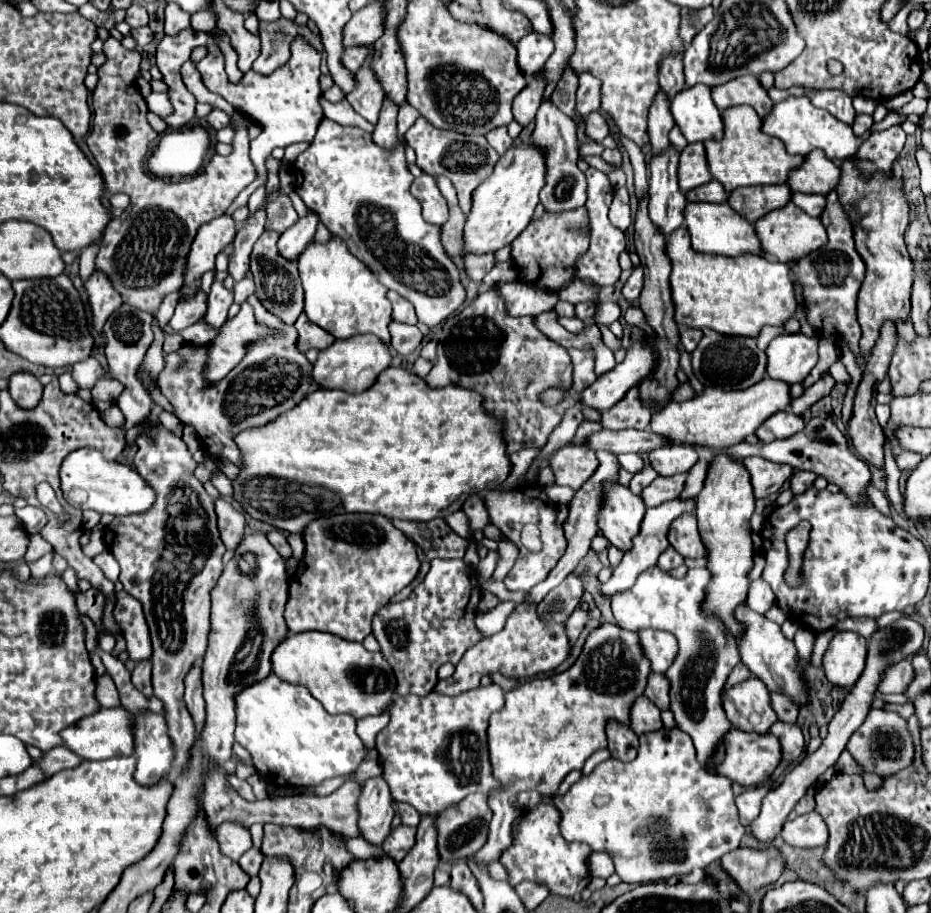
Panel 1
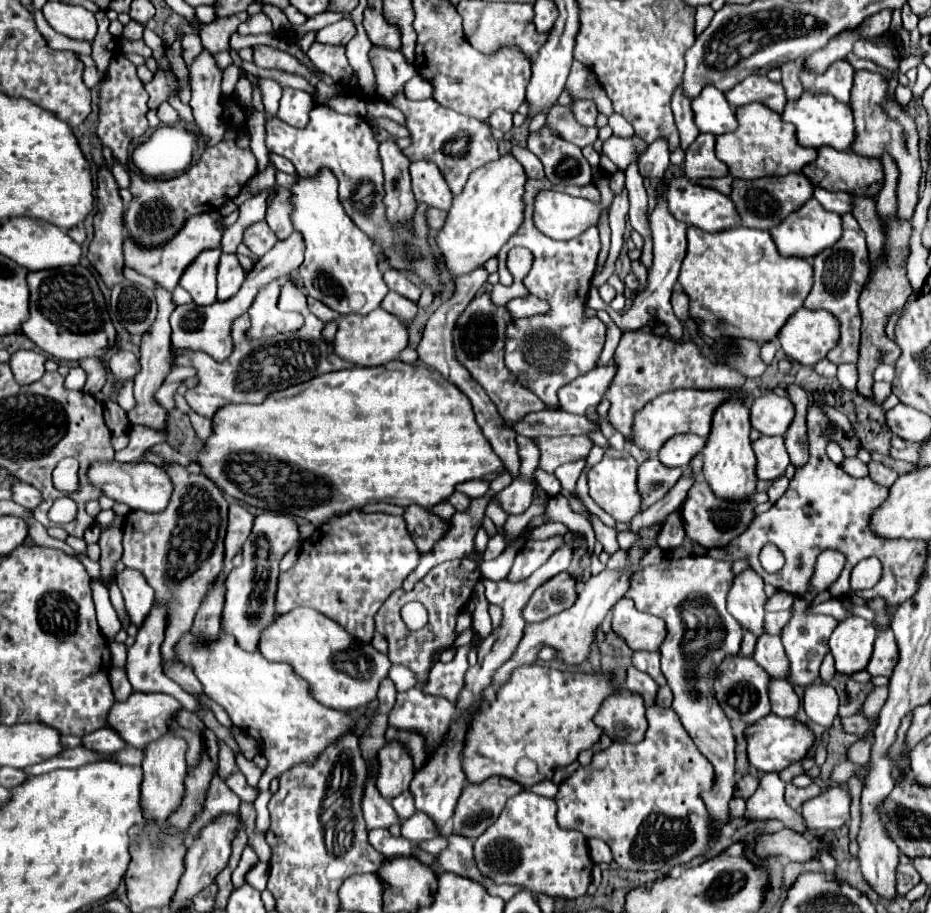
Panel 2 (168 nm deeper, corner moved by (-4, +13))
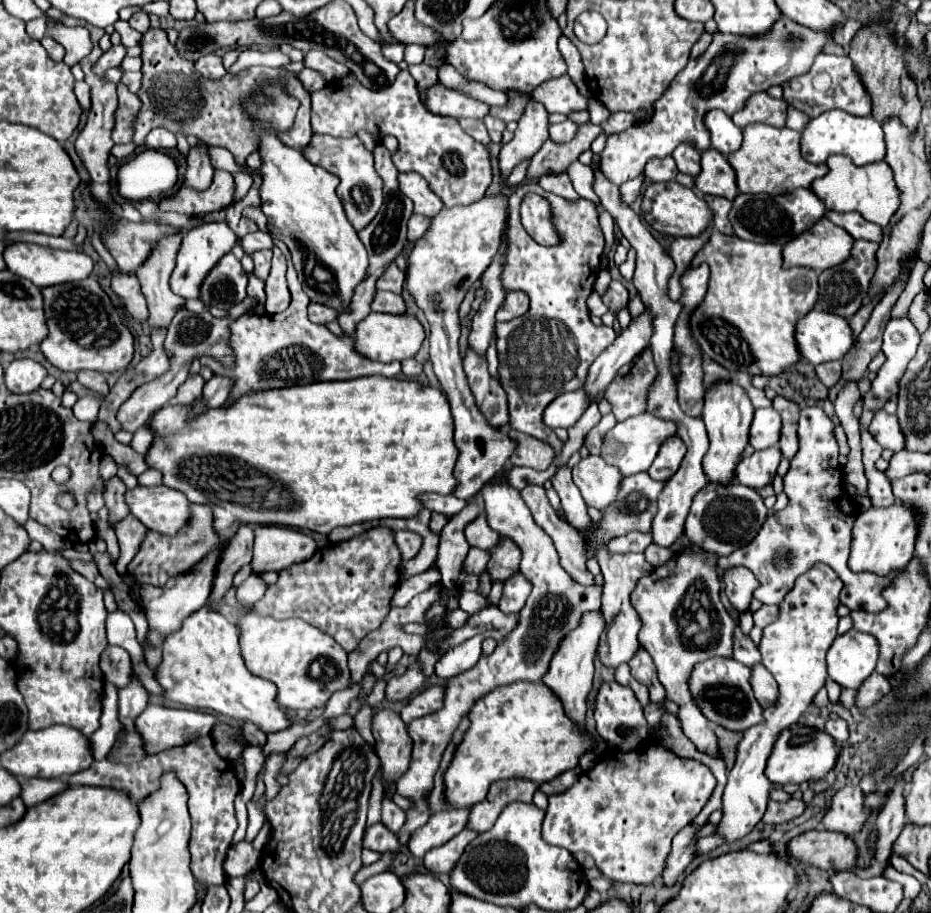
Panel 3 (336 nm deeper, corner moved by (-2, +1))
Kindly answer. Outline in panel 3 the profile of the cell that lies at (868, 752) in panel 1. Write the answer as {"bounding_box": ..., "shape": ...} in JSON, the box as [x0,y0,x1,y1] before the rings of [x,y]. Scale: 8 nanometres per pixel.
{"bounding_box":[826,720,848,744],"shape":[[[828,720],[826,722],[826,732],[836,740],[836,744],[842,744],[848,740],[848,726],[844,720]]]}

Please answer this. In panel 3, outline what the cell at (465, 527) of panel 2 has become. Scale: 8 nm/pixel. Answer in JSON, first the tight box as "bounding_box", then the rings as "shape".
{"bounding_box":[392,566,440,606],"shape":[[[430,566],[428,570],[416,574],[416,576],[406,578],[406,580],[398,586],[398,590],[396,590],[394,598],[392,598],[392,606],[406,606],[416,594],[428,590],[428,588],[430,588],[432,584],[436,584],[438,580],[440,580],[440,572],[438,572],[436,566]]]}

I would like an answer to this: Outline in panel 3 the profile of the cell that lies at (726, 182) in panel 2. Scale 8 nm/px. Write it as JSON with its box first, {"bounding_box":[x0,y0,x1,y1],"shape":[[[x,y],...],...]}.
{"bounding_box":[704,196,732,234],"shape":[[[704,196],[704,200],[708,202],[708,206],[714,212],[714,226],[722,234],[732,234],[732,226],[728,222],[728,212],[730,212],[732,202],[726,200],[726,198],[720,198],[720,196]]]}

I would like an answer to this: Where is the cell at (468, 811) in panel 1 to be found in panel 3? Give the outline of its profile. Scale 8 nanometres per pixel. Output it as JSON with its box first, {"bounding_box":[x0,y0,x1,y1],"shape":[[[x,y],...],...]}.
{"bounding_box":[466,780,536,834],"shape":[[[500,780],[492,784],[486,798],[470,808],[466,828],[478,834],[488,832],[510,802],[532,802],[534,790],[536,786],[530,780]]]}

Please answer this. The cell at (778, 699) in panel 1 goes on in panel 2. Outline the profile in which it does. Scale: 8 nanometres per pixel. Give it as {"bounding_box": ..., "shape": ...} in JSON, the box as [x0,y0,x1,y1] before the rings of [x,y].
{"bounding_box":[752,634,788,680],"shape":[[[762,634],[756,640],[756,648],[752,658],[772,676],[772,678],[782,678],[786,680],[786,672],[788,672],[788,660],[782,648],[782,642],[778,636],[770,636],[770,634]]]}

